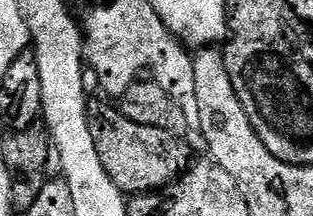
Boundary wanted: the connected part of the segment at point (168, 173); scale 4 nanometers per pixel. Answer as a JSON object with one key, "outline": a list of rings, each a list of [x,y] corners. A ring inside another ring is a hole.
{"outline":[[[92,98],[87,105],[87,116],[91,122],[91,132],[95,134],[95,144],[99,146],[99,156],[103,158],[103,163],[107,167],[107,172],[114,179],[119,190],[124,196],[134,197],[158,192],[166,188],[168,183],[174,183],[193,162],[191,147],[180,136],[169,133],[165,129],[153,129],[153,125],[137,125],[129,121],[119,112],[118,106],[102,103],[101,100]]]}

